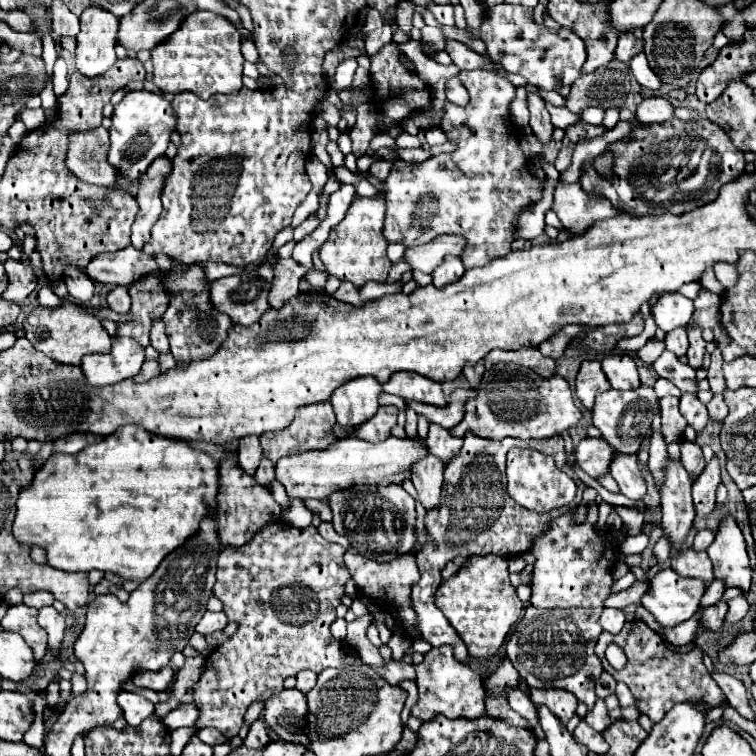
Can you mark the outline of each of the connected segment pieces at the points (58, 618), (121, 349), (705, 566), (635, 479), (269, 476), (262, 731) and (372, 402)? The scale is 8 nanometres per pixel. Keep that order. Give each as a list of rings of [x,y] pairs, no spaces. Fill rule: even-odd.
[[[42,607],[38,609],[38,623],[48,633],[48,649],[60,651],[60,643],[62,643],[64,629],[66,629],[64,617],[54,607]]]
[[[116,337],[114,351],[108,355],[82,357],[80,369],[84,371],[90,385],[112,385],[134,377],[144,363],[144,347],[132,337]]]
[[[682,549],[678,555],[672,559],[672,569],[680,577],[698,577],[706,583],[706,587],[712,583],[714,573],[712,573],[712,561],[706,555],[706,551],[692,551],[692,549]]]
[[[614,453],[610,461],[610,475],[616,479],[620,493],[624,493],[630,499],[642,499],[646,493],[644,475],[638,467],[636,453]]]
[[[262,457],[262,459],[260,459],[260,467],[258,467],[254,479],[256,479],[260,485],[268,485],[270,481],[274,481],[274,463],[268,461],[266,457]]]
[[[256,719],[250,725],[250,731],[248,731],[248,737],[244,739],[244,745],[248,745],[250,749],[262,749],[268,741],[270,741],[270,737],[268,737],[268,731],[266,731],[264,721],[262,719]]]
[[[356,377],[346,381],[330,397],[336,419],[342,427],[356,427],[368,421],[378,411],[378,395],[382,393],[380,381],[376,377]]]

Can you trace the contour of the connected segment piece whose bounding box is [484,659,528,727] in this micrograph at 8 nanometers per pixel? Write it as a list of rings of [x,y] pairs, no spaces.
[[[508,659],[494,671],[494,675],[490,675],[484,681],[484,687],[486,687],[484,691],[486,691],[486,713],[488,715],[496,719],[504,719],[510,725],[528,727],[526,721],[518,713],[514,713],[508,705],[506,691],[518,687],[518,673]]]

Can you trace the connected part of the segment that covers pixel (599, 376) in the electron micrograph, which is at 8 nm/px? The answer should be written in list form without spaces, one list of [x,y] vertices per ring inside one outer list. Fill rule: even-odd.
[[[582,361],[580,371],[574,381],[576,397],[582,401],[586,409],[592,409],[594,397],[606,389],[610,389],[610,383],[604,377],[604,371],[600,369],[600,361]]]

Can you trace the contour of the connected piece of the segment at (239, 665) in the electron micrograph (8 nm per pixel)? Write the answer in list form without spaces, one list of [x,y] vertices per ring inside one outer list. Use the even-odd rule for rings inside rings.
[[[280,521],[262,525],[252,541],[242,547],[222,549],[214,597],[224,603],[224,613],[228,621],[238,623],[238,631],[208,655],[214,669],[206,669],[194,685],[194,703],[200,707],[198,729],[216,727],[232,739],[238,735],[242,715],[250,703],[264,693],[280,693],[286,677],[302,669],[320,673],[328,667],[342,667],[346,659],[354,663],[354,657],[342,651],[344,645],[336,643],[328,633],[328,625],[336,617],[334,609],[344,595],[344,583],[350,579],[342,557],[344,547],[322,539],[316,527],[296,529]],[[270,533],[274,533],[274,537],[270,537]],[[272,585],[276,585],[276,589],[272,589]]]

